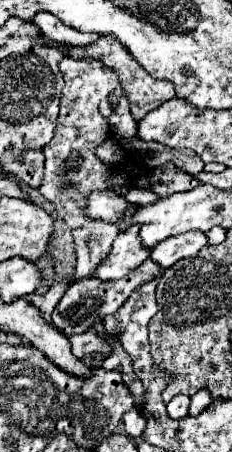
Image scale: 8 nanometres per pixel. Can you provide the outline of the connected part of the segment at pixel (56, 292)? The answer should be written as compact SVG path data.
M60 279L60 281L56 281L56 283L52 285L51 289L45 295L33 293L26 296L26 298L30 299L30 301L40 309L42 317L48 321L48 319L50 319L50 313L52 313L52 307L58 305L58 301L62 299L62 295L64 295L64 291L66 291L68 285L70 285L68 279Z

